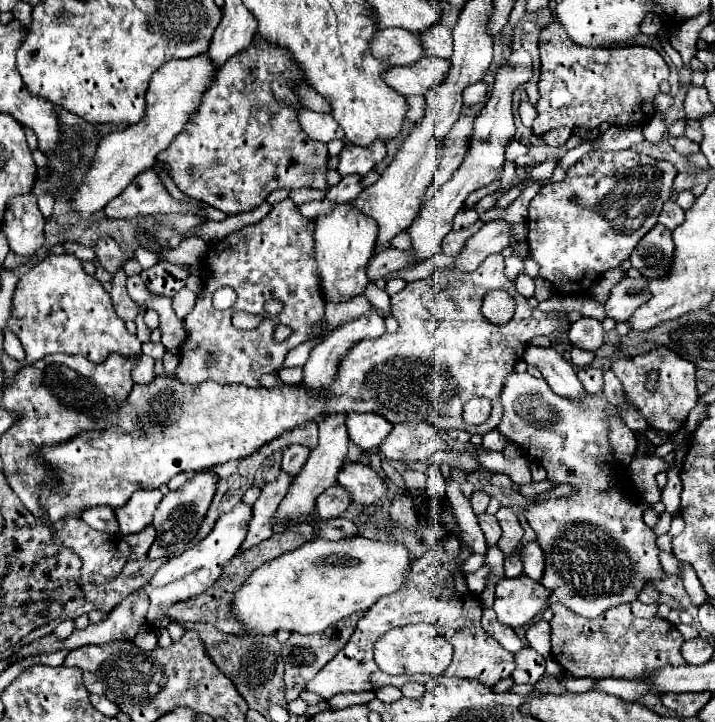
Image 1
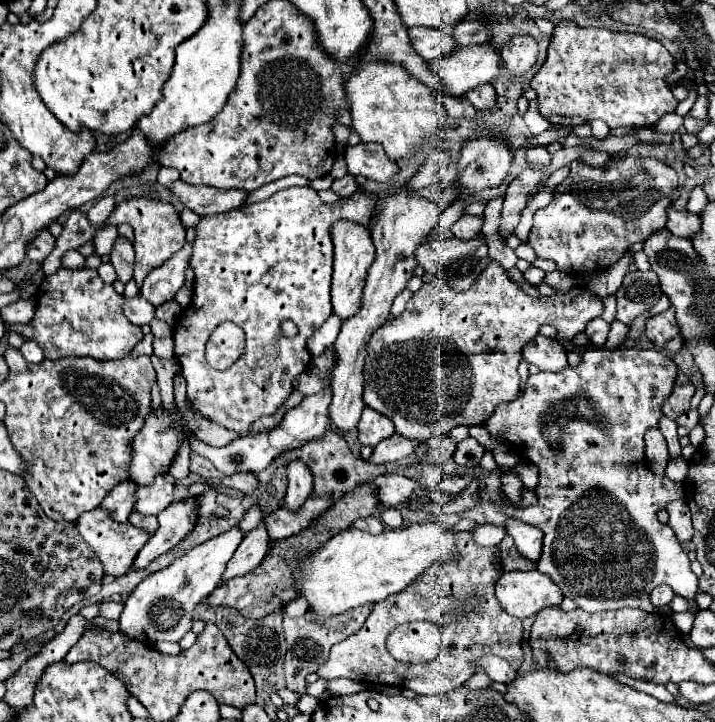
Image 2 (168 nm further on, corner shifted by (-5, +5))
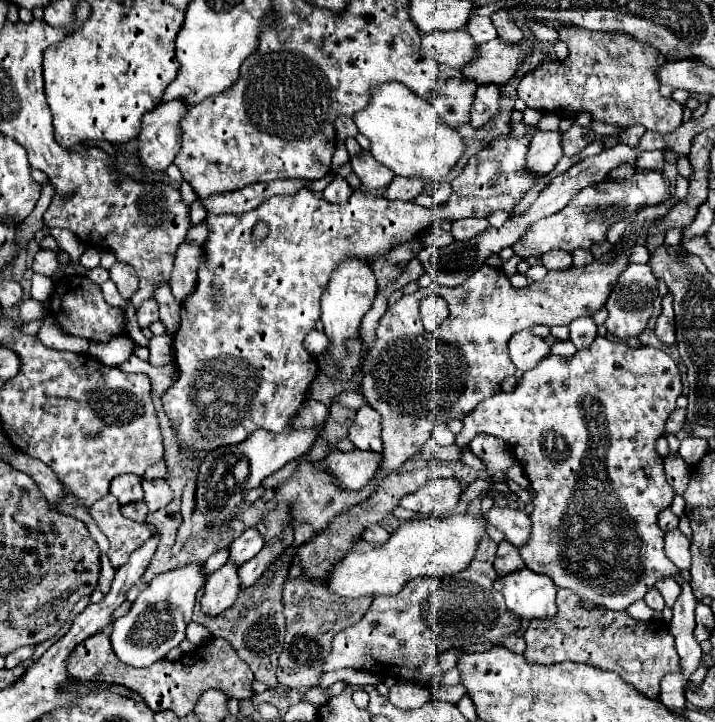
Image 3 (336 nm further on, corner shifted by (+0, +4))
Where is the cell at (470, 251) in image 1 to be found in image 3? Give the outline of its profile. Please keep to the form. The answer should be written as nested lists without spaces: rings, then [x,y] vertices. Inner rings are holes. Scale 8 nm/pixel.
[[[538,130],[530,142],[526,166],[532,172],[548,174],[562,156],[562,130]]]

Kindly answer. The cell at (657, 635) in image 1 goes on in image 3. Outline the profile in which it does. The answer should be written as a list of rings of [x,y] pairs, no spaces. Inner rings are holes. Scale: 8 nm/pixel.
[[[558,588],[558,614],[546,620],[532,620],[524,632],[526,652],[530,662],[554,664],[554,662],[582,662],[600,670],[616,672],[624,682],[634,686],[648,698],[658,698],[660,680],[668,672],[678,672],[680,658],[674,648],[674,636],[668,632],[668,624],[642,622],[630,618],[626,612],[612,612],[608,608],[588,608],[582,598],[568,590]]]

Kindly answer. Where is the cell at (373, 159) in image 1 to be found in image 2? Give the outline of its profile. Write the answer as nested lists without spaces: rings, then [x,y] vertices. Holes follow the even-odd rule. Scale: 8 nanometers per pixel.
[[[359,143],[345,149],[345,161],[351,175],[363,175],[373,181],[389,181],[397,173],[397,163],[387,157],[379,143]]]

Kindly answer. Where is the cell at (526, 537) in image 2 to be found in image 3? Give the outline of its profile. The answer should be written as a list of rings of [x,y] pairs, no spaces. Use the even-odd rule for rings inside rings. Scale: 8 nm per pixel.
[[[492,506],[484,518],[496,526],[500,532],[504,532],[506,540],[514,546],[522,546],[526,542],[526,536],[530,534],[530,518],[524,510],[520,508],[500,508],[500,506]]]

